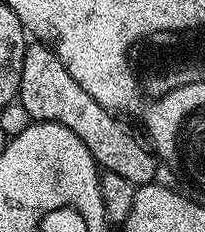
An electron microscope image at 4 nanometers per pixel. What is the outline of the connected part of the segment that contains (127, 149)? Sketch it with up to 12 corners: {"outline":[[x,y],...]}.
{"outline":[[30,43],[18,101],[68,127],[99,170],[135,187],[160,161],[50,46]]}

